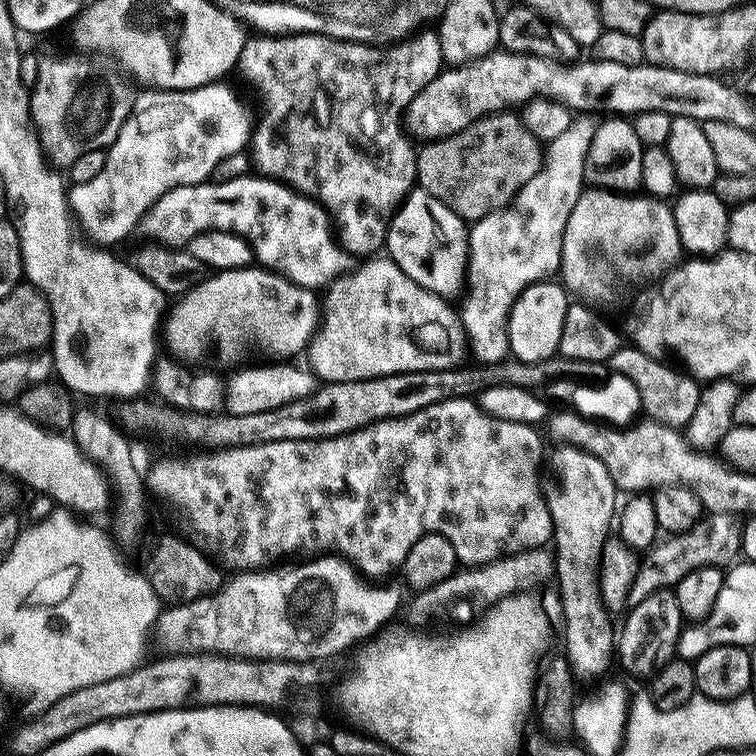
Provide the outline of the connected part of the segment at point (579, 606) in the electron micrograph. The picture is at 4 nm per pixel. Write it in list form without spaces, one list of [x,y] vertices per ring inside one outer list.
[[[573,444],[556,447],[560,448],[552,452],[552,468],[560,479],[560,492],[549,491],[546,499],[556,544],[555,575],[560,578],[560,600],[564,603],[563,651],[577,677],[596,676],[614,660],[614,626],[608,622],[610,616],[598,580],[596,584],[596,574],[598,578],[606,532],[616,512],[618,489],[610,478],[610,470],[606,470],[594,454]]]

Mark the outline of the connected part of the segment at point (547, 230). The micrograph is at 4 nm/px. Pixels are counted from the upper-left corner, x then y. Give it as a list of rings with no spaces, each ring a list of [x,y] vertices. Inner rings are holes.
[[[580,114],[575,117],[570,126],[570,130],[565,130],[562,134],[558,134],[558,138],[547,141],[546,155],[544,158],[544,167],[542,171],[534,178],[530,178],[530,182],[526,182],[526,186],[517,194],[513,203],[508,207],[501,209],[499,212],[492,212],[486,218],[475,221],[471,225],[468,234],[468,265],[466,267],[466,287],[463,289],[462,297],[464,301],[458,307],[458,319],[460,327],[464,329],[467,347],[472,350],[484,364],[496,364],[503,356],[509,355],[508,350],[508,315],[514,306],[514,302],[522,294],[522,290],[526,290],[532,284],[538,284],[541,280],[555,277],[555,272],[559,270],[560,264],[564,260],[564,251],[562,250],[562,242],[564,241],[564,231],[566,230],[566,222],[570,219],[570,210],[574,210],[574,202],[578,202],[581,192],[585,191],[586,181],[584,179],[584,163],[586,162],[586,154],[590,150],[590,142],[596,133],[597,121],[591,115]]]

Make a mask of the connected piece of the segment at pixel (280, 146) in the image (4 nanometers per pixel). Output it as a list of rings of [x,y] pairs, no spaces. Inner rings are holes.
[[[435,31],[420,32],[409,35],[399,42],[388,42],[381,46],[376,42],[361,42],[359,40],[335,40],[332,36],[317,36],[315,32],[301,32],[299,34],[256,34],[245,39],[244,49],[240,55],[239,71],[244,71],[254,83],[260,87],[268,109],[264,112],[264,118],[259,120],[254,133],[250,138],[250,158],[254,168],[259,175],[270,179],[278,180],[295,188],[304,196],[315,198],[328,213],[338,239],[344,250],[356,258],[368,258],[385,247],[388,223],[386,213],[393,209],[417,183],[416,179],[416,154],[417,145],[408,141],[404,133],[404,111],[407,113],[412,106],[415,96],[428,85],[436,76],[440,75],[442,65],[445,63],[440,45],[440,37]]]

